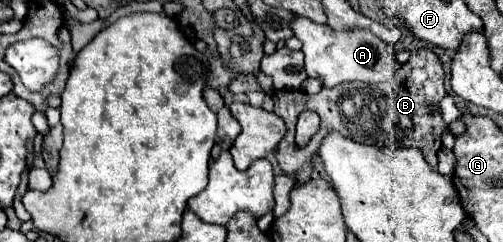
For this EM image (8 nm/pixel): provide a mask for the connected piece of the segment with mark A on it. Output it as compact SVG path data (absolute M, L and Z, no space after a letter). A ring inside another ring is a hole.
M294 16L290 22L294 36L302 42L302 52L306 58L306 72L310 78L322 78L326 88L338 86L342 82L388 82L400 68L388 46L376 38L370 30L332 30L328 24L314 24L304 16Z

